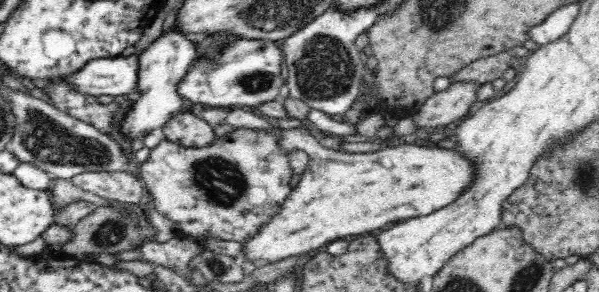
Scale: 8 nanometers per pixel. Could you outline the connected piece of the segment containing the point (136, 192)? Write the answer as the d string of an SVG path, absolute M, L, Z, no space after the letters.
M86 172L73 180L82 190L108 201L136 205L148 199L147 189L135 173Z

